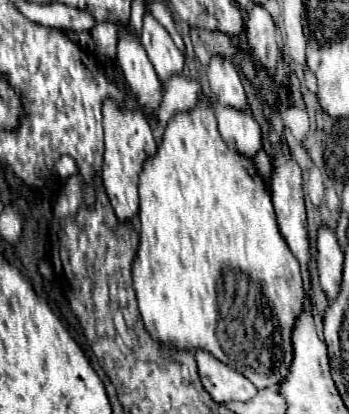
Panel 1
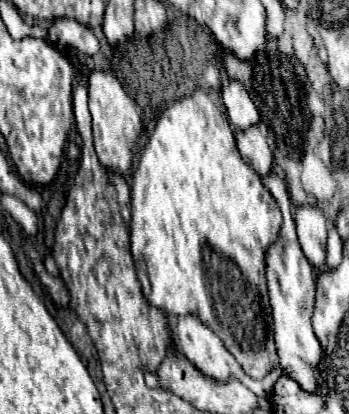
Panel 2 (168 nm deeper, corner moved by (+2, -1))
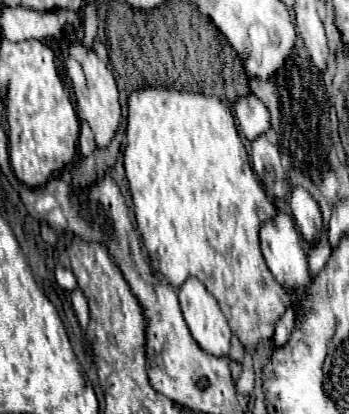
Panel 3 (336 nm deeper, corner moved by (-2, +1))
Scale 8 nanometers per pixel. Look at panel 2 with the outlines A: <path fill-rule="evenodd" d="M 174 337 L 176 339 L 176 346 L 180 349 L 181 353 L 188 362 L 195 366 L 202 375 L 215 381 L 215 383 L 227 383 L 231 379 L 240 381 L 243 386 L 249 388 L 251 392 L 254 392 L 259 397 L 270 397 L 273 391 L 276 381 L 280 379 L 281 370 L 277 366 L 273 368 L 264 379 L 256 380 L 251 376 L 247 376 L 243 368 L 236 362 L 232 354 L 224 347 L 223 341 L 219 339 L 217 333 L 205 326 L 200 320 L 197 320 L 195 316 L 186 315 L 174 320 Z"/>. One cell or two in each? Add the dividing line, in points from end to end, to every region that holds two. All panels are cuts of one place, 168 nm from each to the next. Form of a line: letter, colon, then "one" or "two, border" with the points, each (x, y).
A: one

